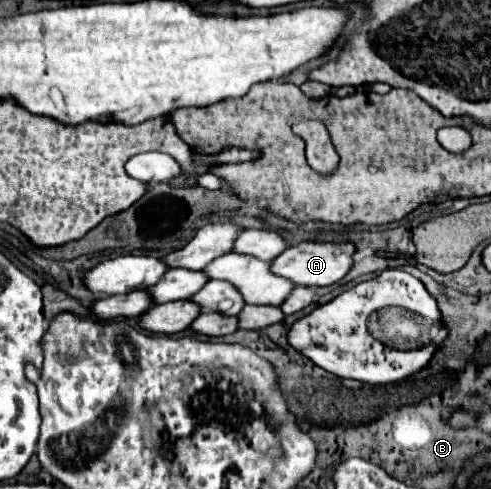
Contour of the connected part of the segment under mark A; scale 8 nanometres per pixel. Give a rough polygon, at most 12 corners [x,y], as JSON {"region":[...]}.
{"region":[[301,242],[271,262],[295,286],[331,286],[353,244]]}

